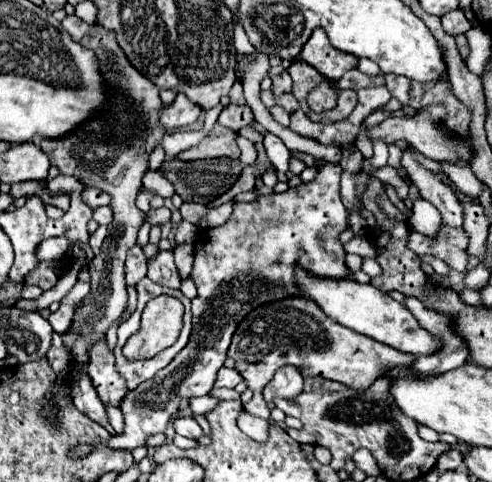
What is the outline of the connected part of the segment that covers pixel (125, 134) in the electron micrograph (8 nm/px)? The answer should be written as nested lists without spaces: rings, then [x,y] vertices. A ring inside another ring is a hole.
[[[93,25],[93,29],[89,29],[81,43],[97,57],[99,73],[105,79],[107,91],[105,107],[89,121],[77,125],[73,133],[67,133],[61,139],[43,139],[39,147],[47,153],[51,165],[59,167],[63,175],[73,175],[79,181],[85,181],[87,187],[97,187],[111,195],[109,207],[113,211],[113,221],[111,225],[107,225],[107,237],[103,241],[101,253],[89,265],[91,293],[83,299],[81,309],[75,313],[69,333],[63,335],[63,341],[67,347],[71,347],[75,361],[79,365],[85,365],[89,361],[89,347],[105,335],[109,325],[121,317],[127,305],[123,263],[127,251],[137,241],[137,231],[141,223],[145,221],[145,213],[137,209],[135,199],[141,191],[141,179],[149,169],[149,153],[161,143],[165,129],[159,123],[159,111],[163,103],[157,85],[153,85],[147,77],[137,73],[133,65],[129,65],[129,59],[125,57],[125,53],[121,53],[121,47],[117,45],[117,35],[101,25]],[[137,117],[143,117],[147,123],[147,129],[143,133],[137,127]],[[83,171],[89,171],[91,175],[83,175]]]

